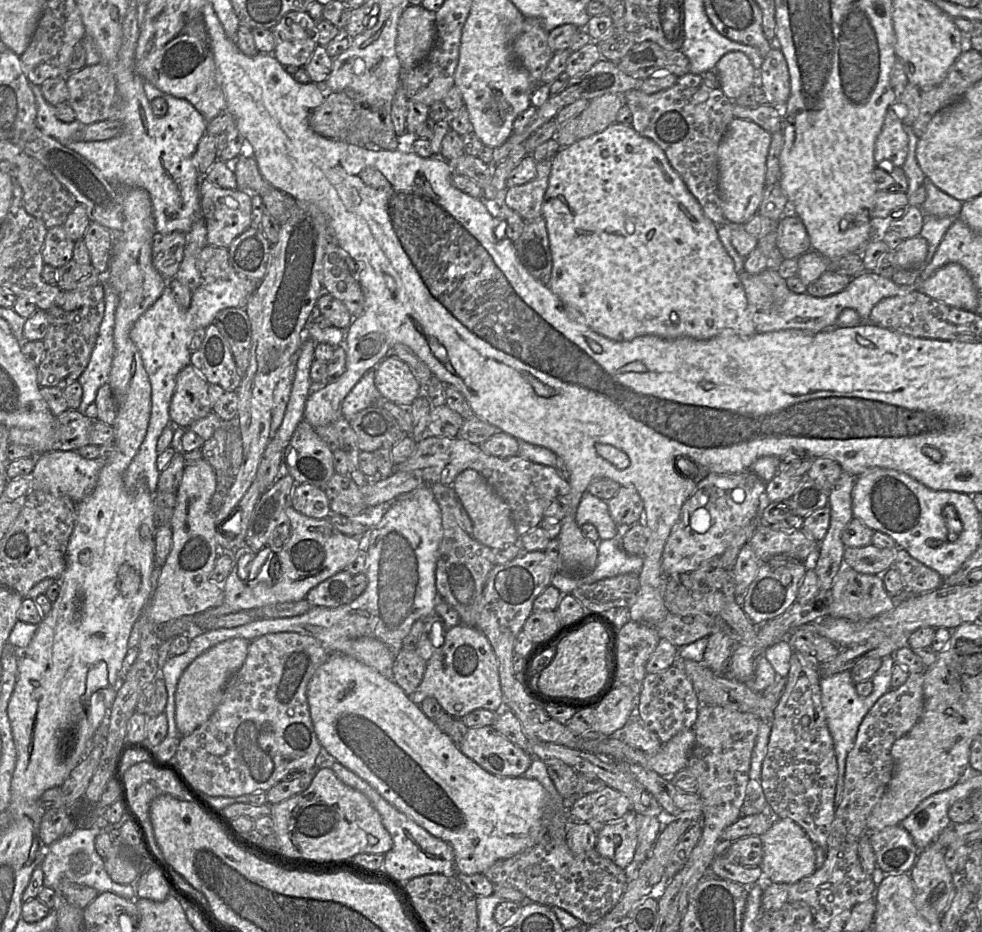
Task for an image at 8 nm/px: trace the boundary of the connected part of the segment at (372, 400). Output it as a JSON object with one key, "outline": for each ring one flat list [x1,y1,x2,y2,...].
{"outline":[[374,370,368,371,343,400,341,413,348,421,360,411,380,406,381,400,386,400,376,388,374,378]]}

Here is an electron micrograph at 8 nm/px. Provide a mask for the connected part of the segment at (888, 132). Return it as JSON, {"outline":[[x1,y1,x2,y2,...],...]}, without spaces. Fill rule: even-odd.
{"outline":[[888,108,881,132,876,138,874,160,876,165,888,161,895,167,902,167,908,154,908,136,902,121]]}

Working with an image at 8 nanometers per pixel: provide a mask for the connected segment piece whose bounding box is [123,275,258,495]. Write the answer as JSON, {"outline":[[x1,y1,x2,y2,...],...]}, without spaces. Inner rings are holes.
{"outline":[[236,275,226,280,203,281,191,293,190,306,184,310,174,300,170,287,166,286,157,301,135,322,130,338,135,344,151,385,151,413,145,438,138,453,123,474,123,480,131,492,140,485,153,495,158,490,160,472,157,469,157,442,163,430,171,424,169,408,176,387,177,374,190,363,188,347,195,331,213,324,216,314,228,307,245,310,249,297,257,288,256,282]]}

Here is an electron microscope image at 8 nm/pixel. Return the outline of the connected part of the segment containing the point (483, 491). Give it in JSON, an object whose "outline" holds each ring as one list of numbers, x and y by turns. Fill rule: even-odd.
{"outline":[[466,469,455,478,452,489,473,523,472,537,491,549,504,549,519,543,519,534,508,504,493,490,486,479,473,469]]}

